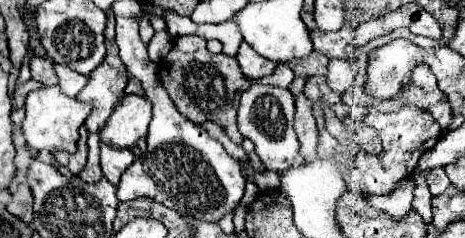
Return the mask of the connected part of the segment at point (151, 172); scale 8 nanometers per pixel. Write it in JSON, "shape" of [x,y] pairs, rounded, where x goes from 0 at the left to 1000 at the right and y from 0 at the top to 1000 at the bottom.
{"shape":[[[252,67],[252,143],[247,143],[247,176],[256,193],[256,244],[269,269],[273,303],[282,319],[290,319],[308,378],[312,378],[312,412],[329,437],[329,496],[320,521],[320,555],[316,555],[316,647],[303,647],[299,672],[290,672],[260,739],[260,765],[252,782],[252,832],[260,849],[273,840],[290,840],[290,832],[325,832],[376,891],[385,891],[389,908],[406,908],[432,933],[467,933],[475,924],[488,891],[497,891],[523,832],[527,807],[527,739],[518,723],[518,697],[510,672],[501,672],[484,622],[445,563],[445,546],[432,521],[419,521],[411,504],[402,504],[398,487],[389,487],[381,471],[381,454],[372,445],[359,378],[351,370],[342,319],[338,319],[338,269],[320,252],[316,235],[316,193],[303,176],[299,160],[299,92],[282,84],[282,76],[260,76]]]}

